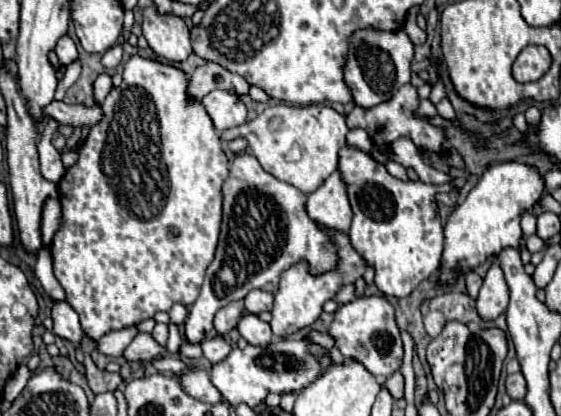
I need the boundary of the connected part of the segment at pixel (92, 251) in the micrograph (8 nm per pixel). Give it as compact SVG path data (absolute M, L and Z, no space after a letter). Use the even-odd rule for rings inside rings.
M132 55L124 65L124 77L120 87L112 89L106 101L102 103L102 119L92 125L90 135L84 147L78 153L76 165L72 165L62 181L58 183L60 189L60 203L62 203L62 227L54 235L52 241L52 259L54 259L54 275L66 291L66 301L72 309L80 315L80 325L84 333L92 339L100 339L110 329L122 329L140 323L142 319L152 317L156 311L168 311L172 303L192 305L200 295L200 285L204 281L204 271L214 259L214 251L218 245L220 223L222 223L222 185L228 177L228 157L222 149L222 139L218 137L212 119L208 117L202 103L188 93L188 75L166 63L158 63L152 59L144 59L140 55ZM160 159L166 165L166 175L160 175Z

